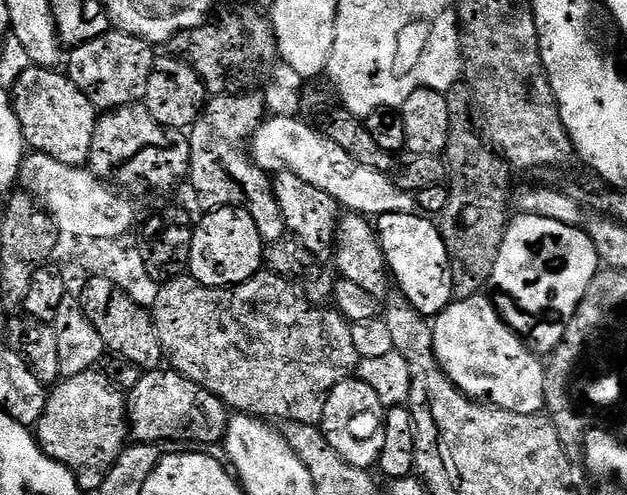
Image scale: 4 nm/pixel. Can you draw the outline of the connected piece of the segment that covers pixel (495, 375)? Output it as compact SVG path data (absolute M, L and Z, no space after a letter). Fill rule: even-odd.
M487 295L453 299L431 325L440 369L458 391L495 408L535 416L545 411L541 357L504 323Z

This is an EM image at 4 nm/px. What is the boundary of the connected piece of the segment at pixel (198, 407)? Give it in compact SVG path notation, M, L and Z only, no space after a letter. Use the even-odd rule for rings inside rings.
M148 370L126 396L126 419L133 441L163 445L164 440L193 440L193 445L219 445L228 429L229 409L210 390L175 370Z

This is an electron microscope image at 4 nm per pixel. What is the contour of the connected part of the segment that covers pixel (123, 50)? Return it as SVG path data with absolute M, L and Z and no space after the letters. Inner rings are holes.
M112 30L101 36L95 46L91 43L81 44L73 51L76 53L72 56L70 77L97 109L111 110L134 104L143 101L146 94L146 82L154 63L151 51L153 49L147 43L138 42L137 37Z

